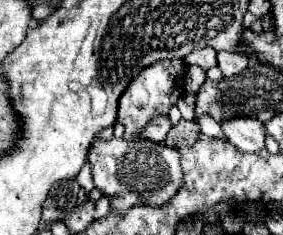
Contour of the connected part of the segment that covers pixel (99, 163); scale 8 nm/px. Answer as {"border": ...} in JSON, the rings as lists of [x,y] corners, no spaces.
{"border":[[[93,140],[89,150],[89,162],[93,166],[93,182],[99,190],[111,196],[111,208],[123,214],[127,208],[143,204],[151,208],[165,206],[183,184],[181,154],[177,148],[169,148],[151,140]]]}

